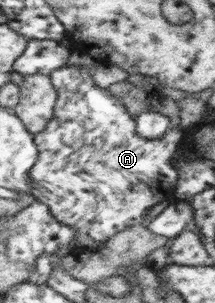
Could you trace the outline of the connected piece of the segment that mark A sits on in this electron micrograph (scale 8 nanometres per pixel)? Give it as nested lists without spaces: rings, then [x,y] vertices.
[[[72,65],[53,69],[48,76],[56,99],[52,117],[38,133],[32,134],[37,157],[28,171],[29,192],[49,208],[57,222],[70,226],[74,233],[88,235],[92,241],[105,242],[128,226],[144,225],[142,215],[166,199],[175,188],[177,171],[172,167],[170,156],[180,147],[184,131],[179,127],[167,129],[162,139],[138,137],[135,118],[107,88],[94,85],[90,72]]]

